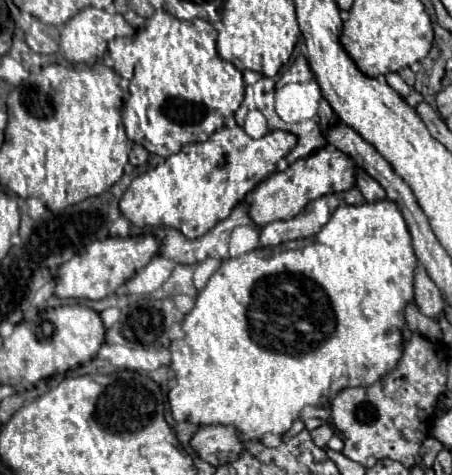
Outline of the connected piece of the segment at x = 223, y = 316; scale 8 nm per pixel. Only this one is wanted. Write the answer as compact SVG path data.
M371 202L361 206L339 206L331 220L315 234L313 238L288 241L273 248L255 248L239 258L223 260L215 274L209 278L203 290L199 290L195 298L195 308L185 314L183 330L185 336L181 340L171 342L171 370L177 376L177 386L169 390L169 404L175 420L193 422L199 426L205 424L233 424L241 436L241 440L261 440L267 432L285 434L293 420L299 418L303 406L325 406L333 400L333 394L339 394L345 386L371 386L381 376L389 374L401 358L401 328L405 324L403 310L409 302L413 302L413 294L409 294L409 286L413 286L413 266L417 266L417 258L413 254L409 230L395 202Z

